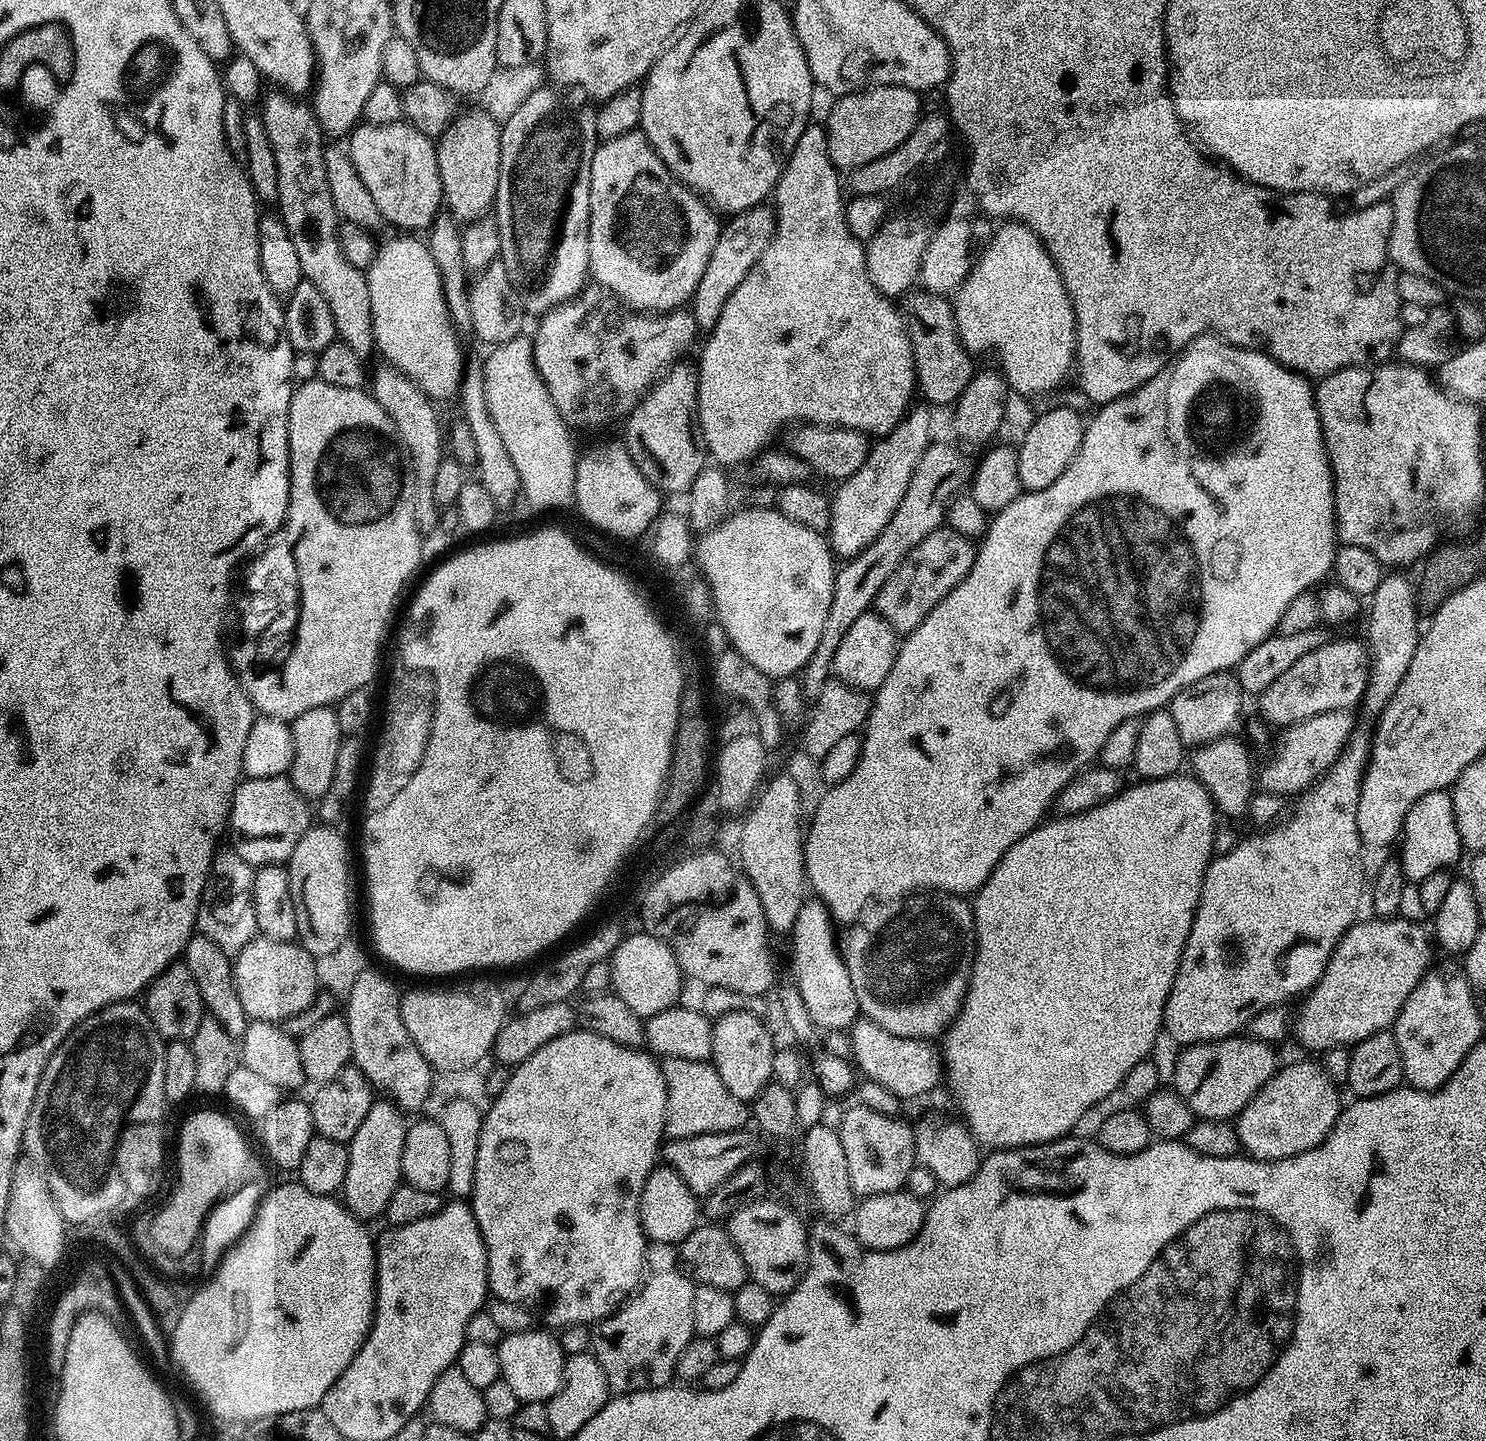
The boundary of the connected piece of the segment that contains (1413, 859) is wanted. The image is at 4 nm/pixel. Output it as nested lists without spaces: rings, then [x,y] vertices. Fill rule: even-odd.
[[[1451,791],[1431,792],[1414,802],[1414,806],[1406,814],[1399,848],[1398,859],[1404,871],[1405,881],[1419,882],[1430,878],[1430,874],[1453,867],[1451,864],[1459,858],[1460,852],[1462,853],[1462,845],[1458,834],[1458,822],[1454,818]]]

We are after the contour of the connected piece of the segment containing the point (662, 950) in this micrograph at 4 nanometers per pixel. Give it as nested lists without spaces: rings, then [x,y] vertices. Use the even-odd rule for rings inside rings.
[[[643,930],[625,935],[610,957],[612,965],[611,991],[626,1002],[634,1013],[643,1018],[658,1014],[667,1008],[677,1007],[686,979],[681,972],[670,946]],[[677,999],[677,1000],[676,1000]]]

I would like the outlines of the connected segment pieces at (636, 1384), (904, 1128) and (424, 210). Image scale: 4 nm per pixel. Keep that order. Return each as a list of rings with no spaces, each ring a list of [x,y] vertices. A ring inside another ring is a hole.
[[[649,1243],[646,1257],[646,1275],[638,1291],[620,1305],[611,1316],[595,1325],[591,1353],[602,1366],[613,1393],[645,1392],[651,1388],[667,1388],[676,1375],[678,1354],[694,1335],[694,1290],[696,1284],[685,1276],[678,1263],[678,1248],[674,1244]]]
[[[852,1108],[844,1117],[839,1117],[838,1131],[842,1138],[842,1151],[846,1153],[846,1170],[850,1170],[850,1186],[856,1191],[857,1197],[899,1192],[907,1185],[908,1175],[918,1164],[916,1133],[911,1123],[907,1124],[896,1116],[887,1116],[876,1108]]]
[[[364,122],[353,128],[350,135],[347,137],[346,151],[348,157],[354,162],[354,170],[358,170],[358,174],[361,175],[362,182],[366,185],[366,190],[370,190],[370,198],[374,198],[374,206],[378,206],[381,217],[383,217],[387,223],[389,220],[390,223],[397,224],[397,226],[400,227],[397,229],[400,230],[416,230],[412,228],[427,230],[431,228],[432,223],[436,221],[436,217],[441,215],[442,205],[444,204],[444,191],[442,190],[442,182],[440,181],[440,175],[438,174],[438,158],[436,157],[436,145],[433,137],[422,134],[413,126],[413,124],[407,122],[392,125],[374,125]]]

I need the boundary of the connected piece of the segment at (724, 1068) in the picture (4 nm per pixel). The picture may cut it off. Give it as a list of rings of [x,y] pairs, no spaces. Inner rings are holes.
[[[749,1010],[726,1013],[717,1019],[712,1026],[714,1046],[711,1063],[715,1064],[726,1090],[734,1094],[734,1098],[751,1102],[760,1095],[760,1091],[772,1080],[774,1054],[777,1045],[772,1045],[772,1036],[768,1028]]]

